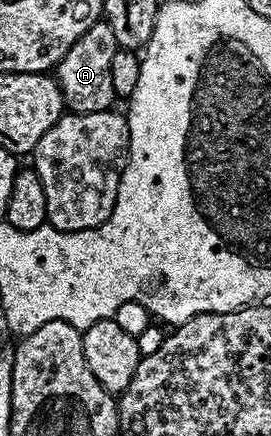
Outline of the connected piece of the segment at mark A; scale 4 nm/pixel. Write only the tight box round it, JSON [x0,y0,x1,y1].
[55,20,119,114]

